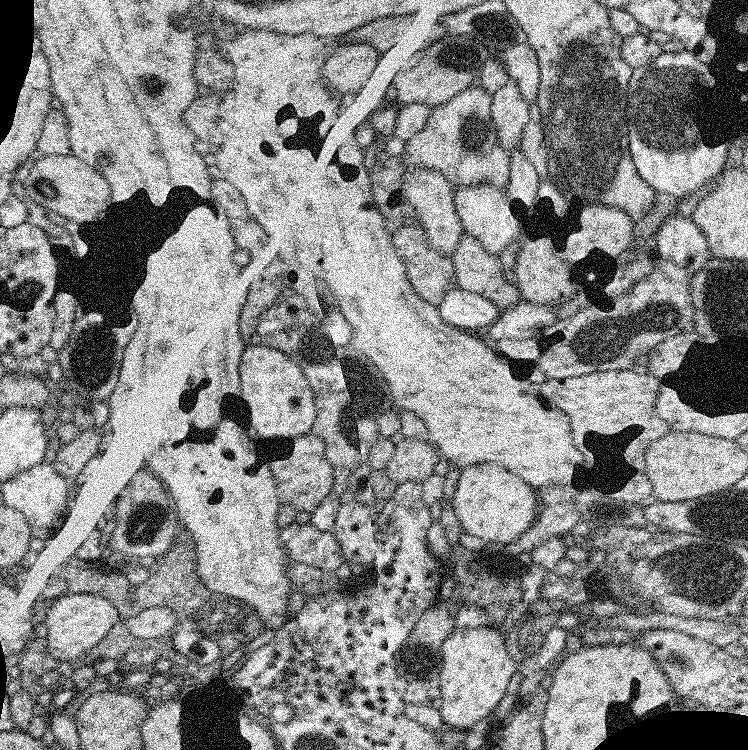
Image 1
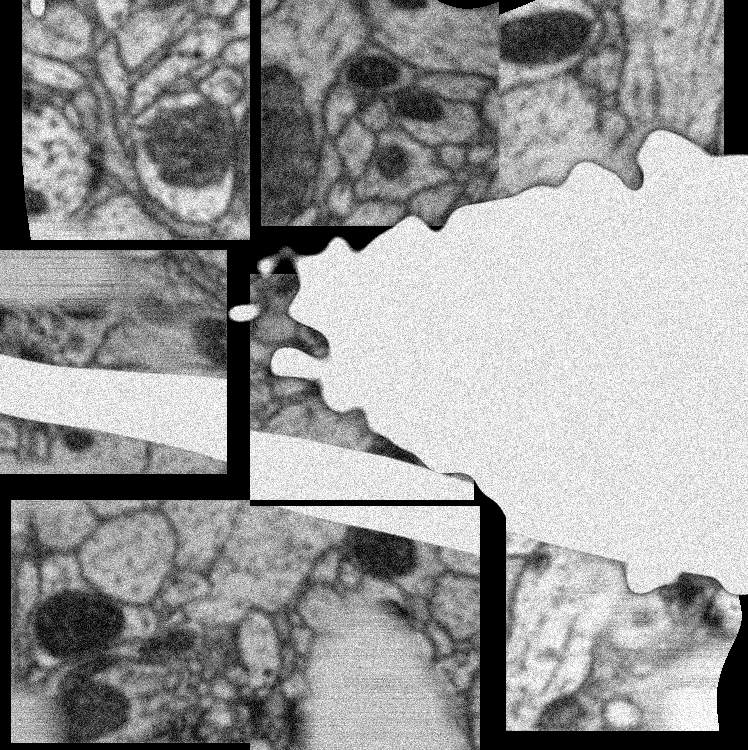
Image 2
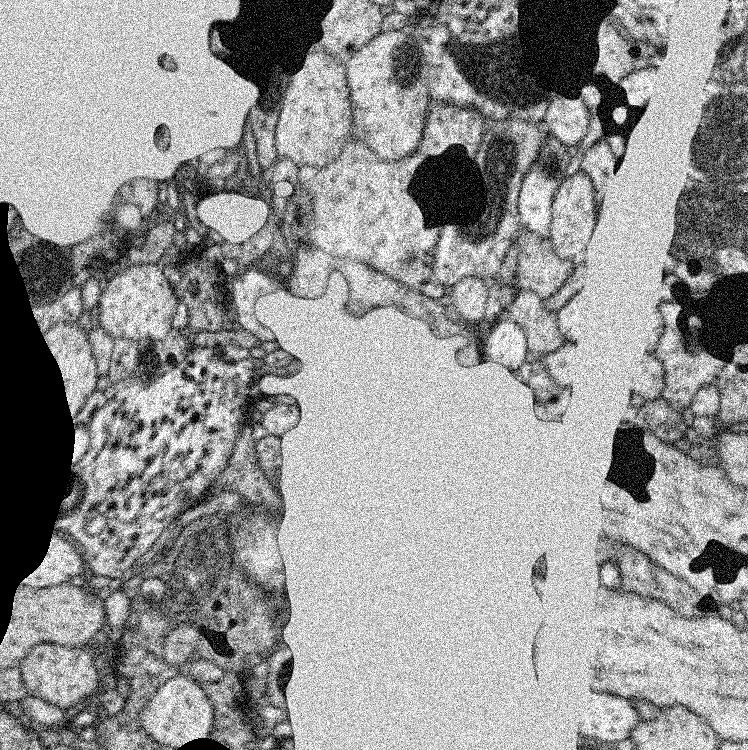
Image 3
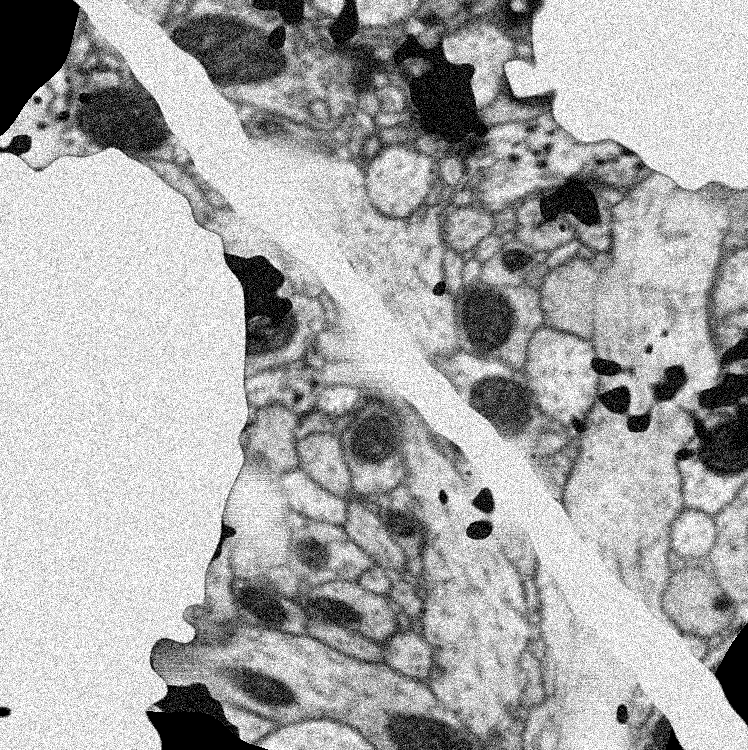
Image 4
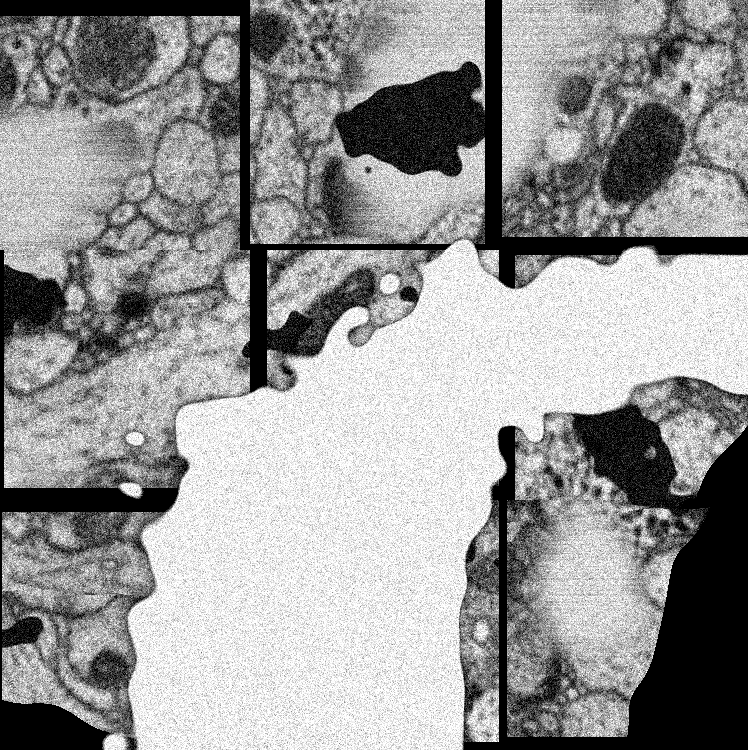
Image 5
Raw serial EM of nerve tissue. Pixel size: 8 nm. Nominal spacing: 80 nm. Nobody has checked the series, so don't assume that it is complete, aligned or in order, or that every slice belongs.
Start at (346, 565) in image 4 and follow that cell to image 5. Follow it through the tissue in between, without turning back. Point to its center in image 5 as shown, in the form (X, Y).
(119, 252)

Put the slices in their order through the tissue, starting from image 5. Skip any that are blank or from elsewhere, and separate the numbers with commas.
5, 3, 1, 2, 4

